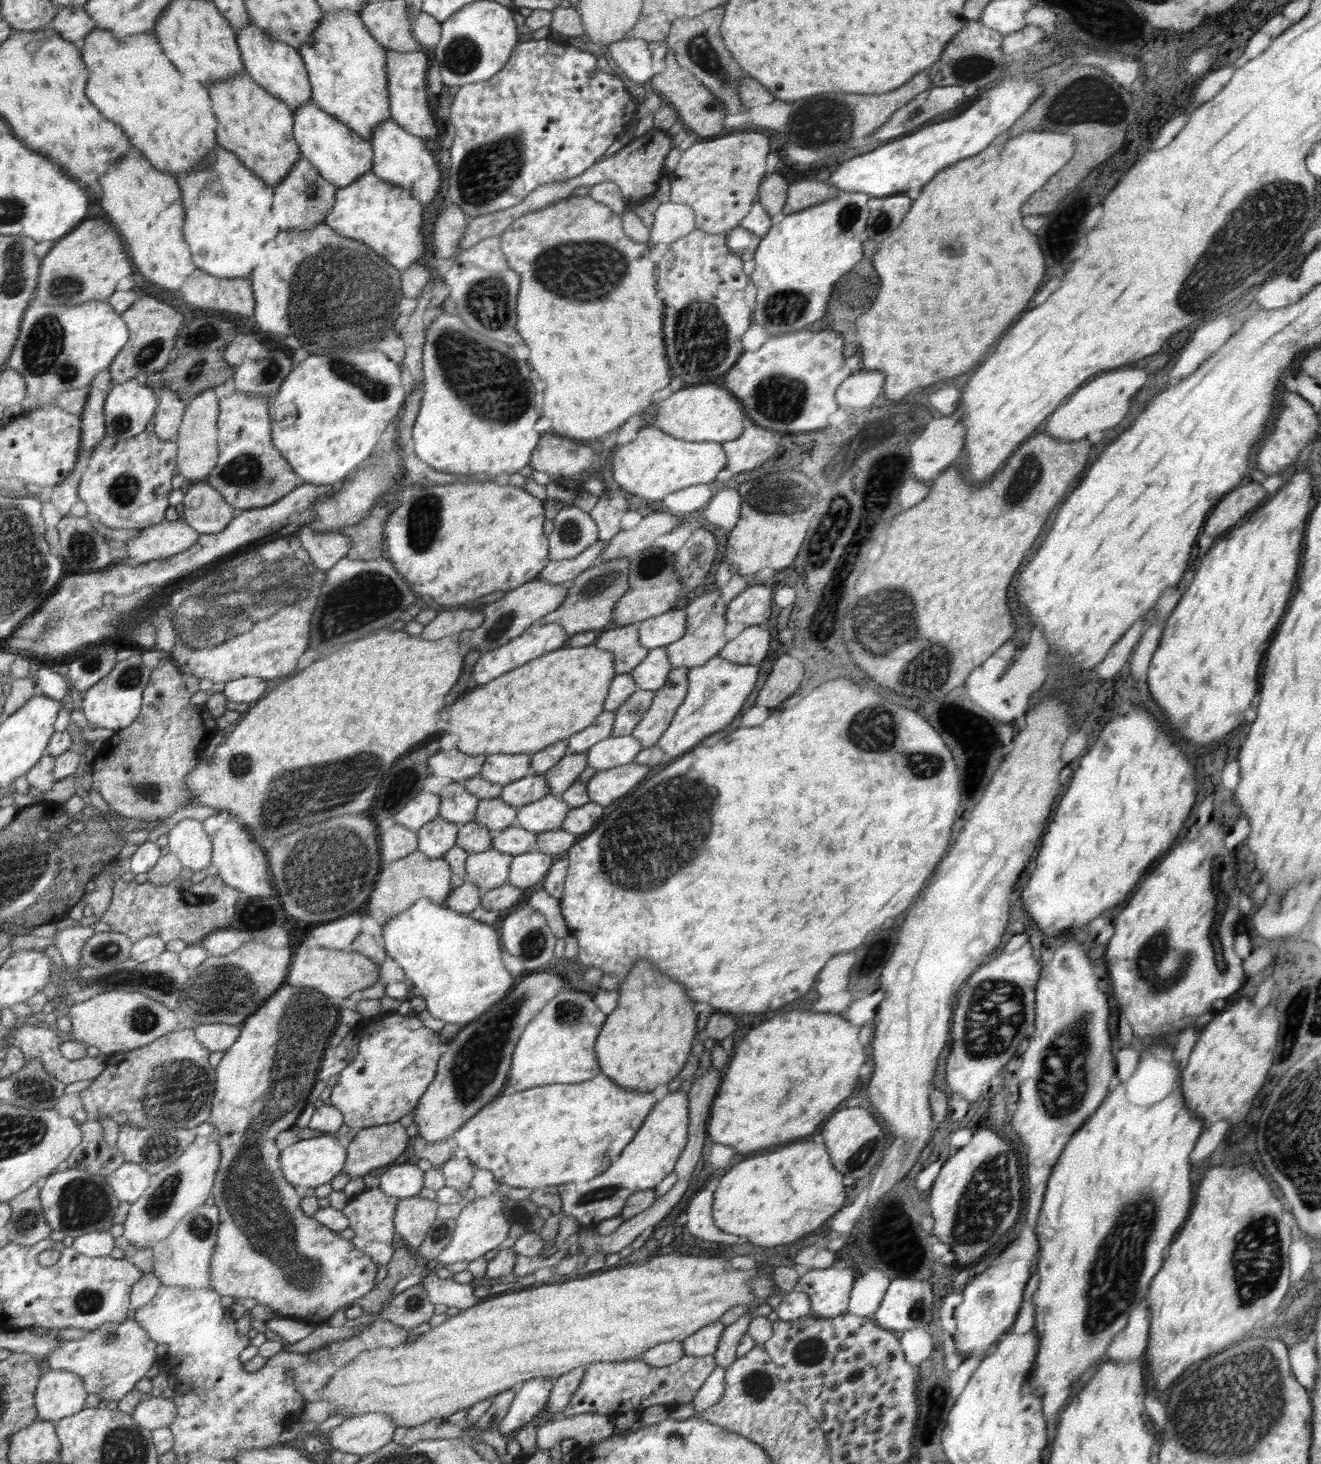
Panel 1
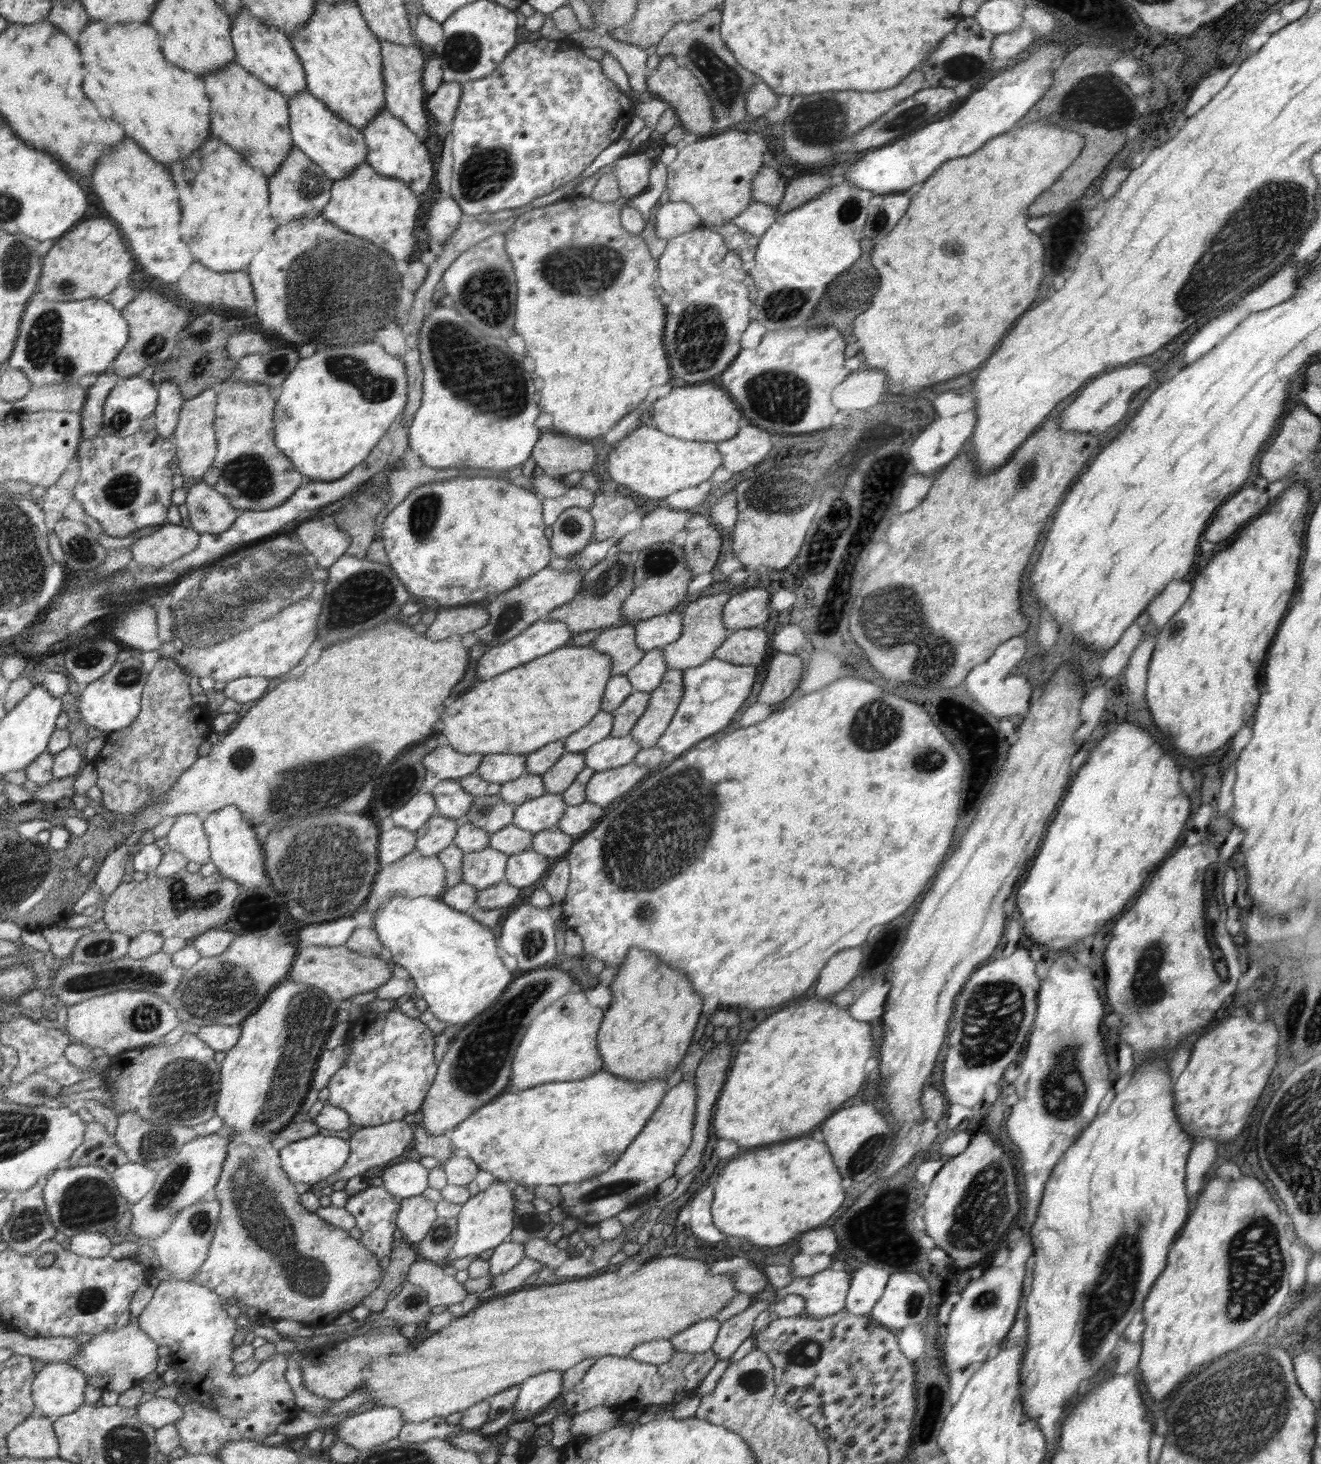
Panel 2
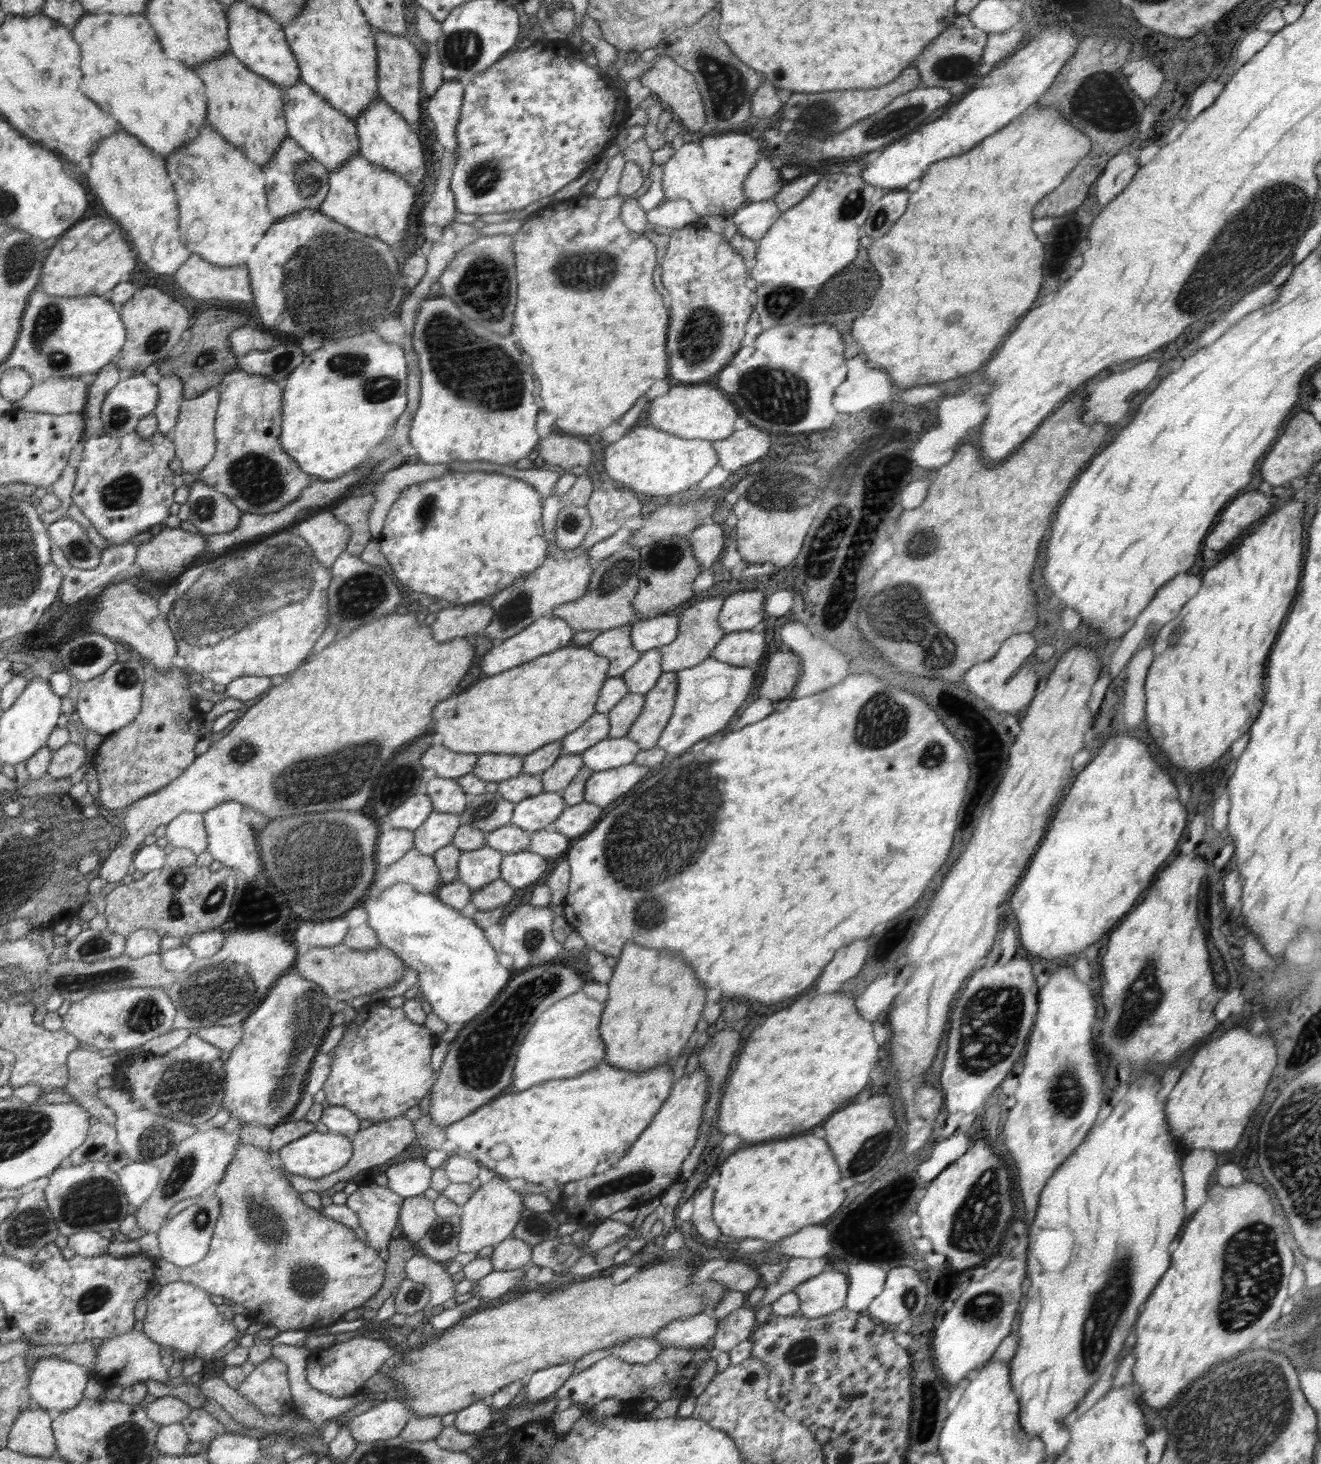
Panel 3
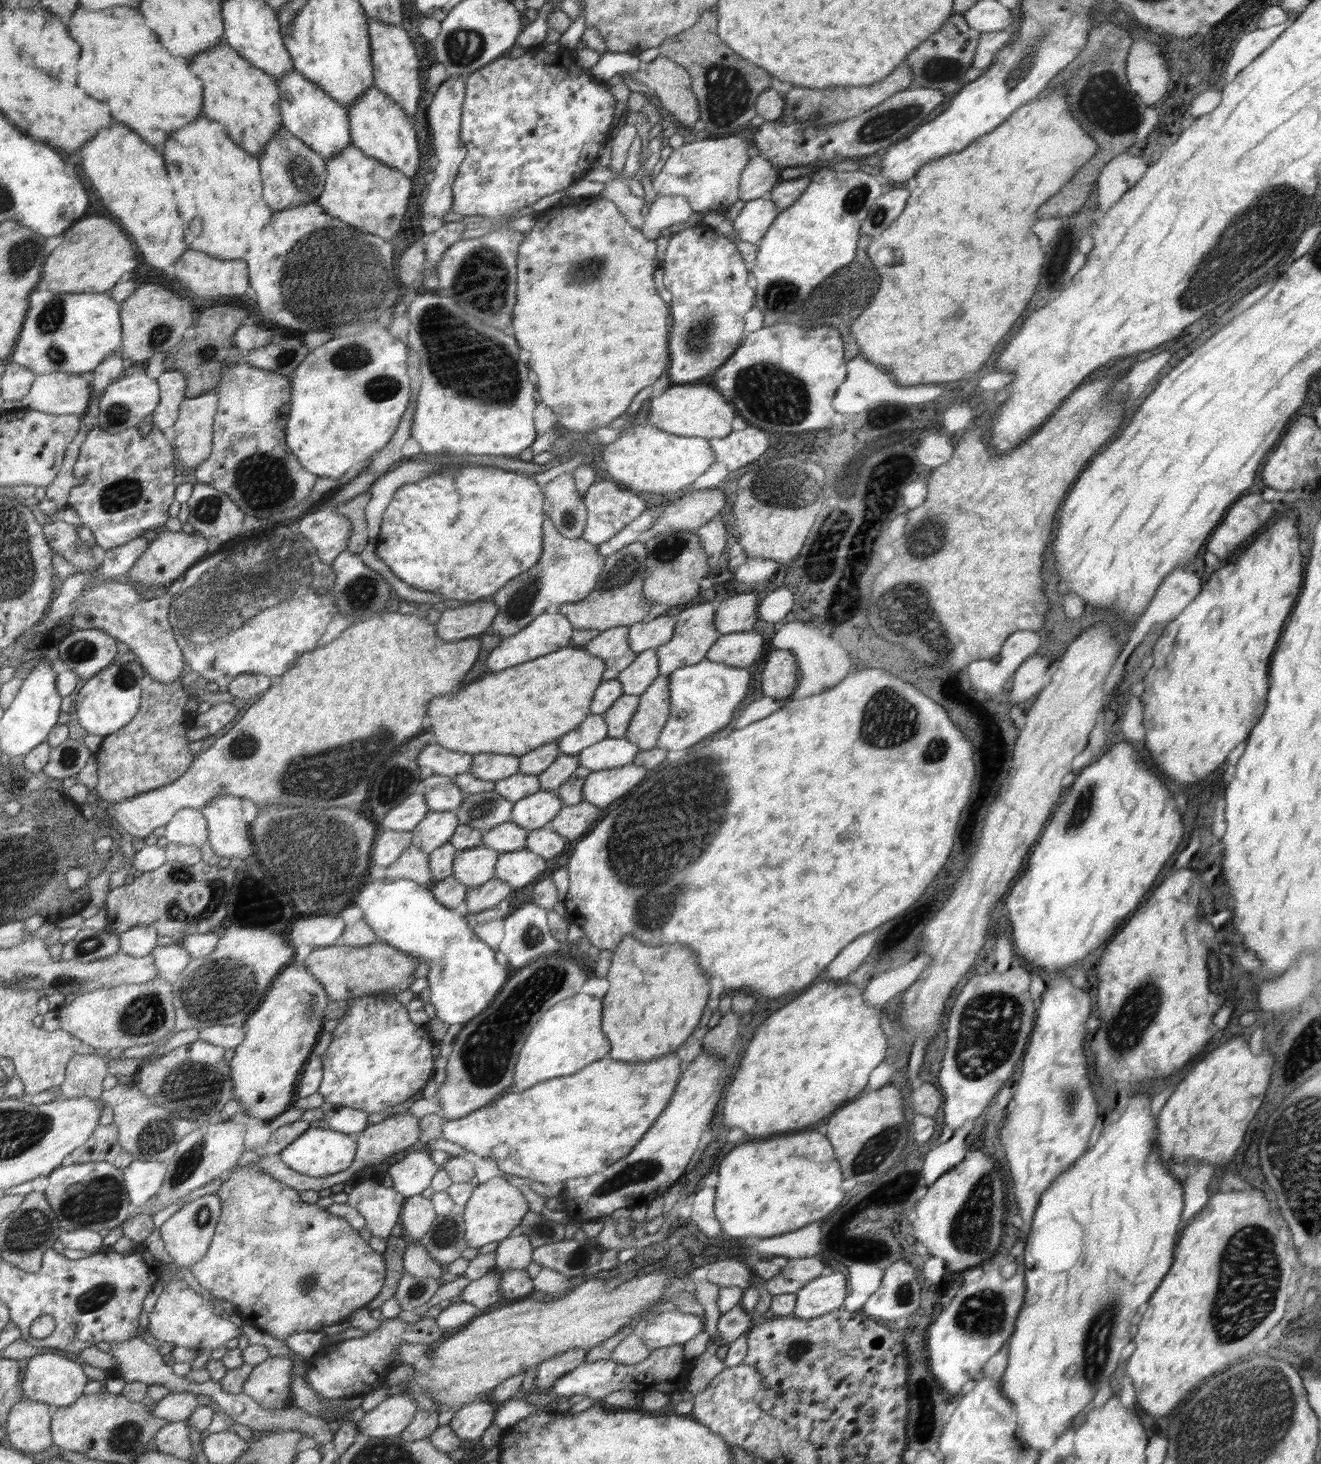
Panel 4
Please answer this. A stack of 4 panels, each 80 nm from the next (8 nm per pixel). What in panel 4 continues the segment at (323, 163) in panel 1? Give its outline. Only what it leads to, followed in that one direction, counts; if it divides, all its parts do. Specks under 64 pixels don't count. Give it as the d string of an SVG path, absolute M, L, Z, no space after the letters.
M294 68L291 71L292 74L286 74L286 78L278 80L279 90L282 92L279 101L283 127L296 135L296 138L302 139L312 152L320 154L327 162L330 157L336 157L336 154L352 146L350 115L337 99L333 99L323 88L304 78L299 70Z

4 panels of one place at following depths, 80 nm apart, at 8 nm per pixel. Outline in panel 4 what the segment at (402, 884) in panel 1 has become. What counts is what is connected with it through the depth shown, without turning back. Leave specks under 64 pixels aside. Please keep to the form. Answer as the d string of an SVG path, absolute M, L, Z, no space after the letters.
M410 845L386 869L384 879L387 881L406 879L429 888L436 882L431 875L430 854Z

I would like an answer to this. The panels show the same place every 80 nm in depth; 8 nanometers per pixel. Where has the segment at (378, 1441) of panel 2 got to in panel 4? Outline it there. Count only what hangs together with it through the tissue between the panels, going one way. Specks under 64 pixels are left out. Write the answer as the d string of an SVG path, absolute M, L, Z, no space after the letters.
M401 1393L389 1396L362 1415L355 1424L359 1434L378 1438L400 1436L420 1410L420 1406L410 1395Z

